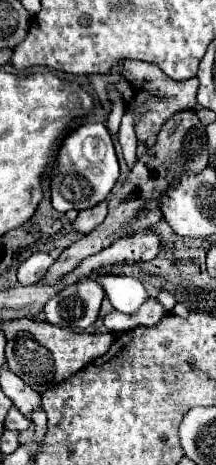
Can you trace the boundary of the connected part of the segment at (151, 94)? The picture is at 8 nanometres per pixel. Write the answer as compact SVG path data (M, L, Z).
M119 61L111 73L107 75L91 75L91 85L93 89L97 91L99 99L103 105L111 105L107 95L105 95L105 89L107 85L119 85L121 83L127 83L129 85L129 91L131 91L131 101L133 103L143 103L147 107L147 113L135 121L135 133L137 133L137 139L141 139L147 147L153 145L161 125L175 113L175 111L181 111L181 109L191 109L191 107L197 107L197 101L195 101L195 93L197 93L197 87L199 87L199 81L197 77L189 79L189 81L173 81L169 77L163 75L163 71L157 67L157 65L149 65L149 63L141 63L141 61Z

